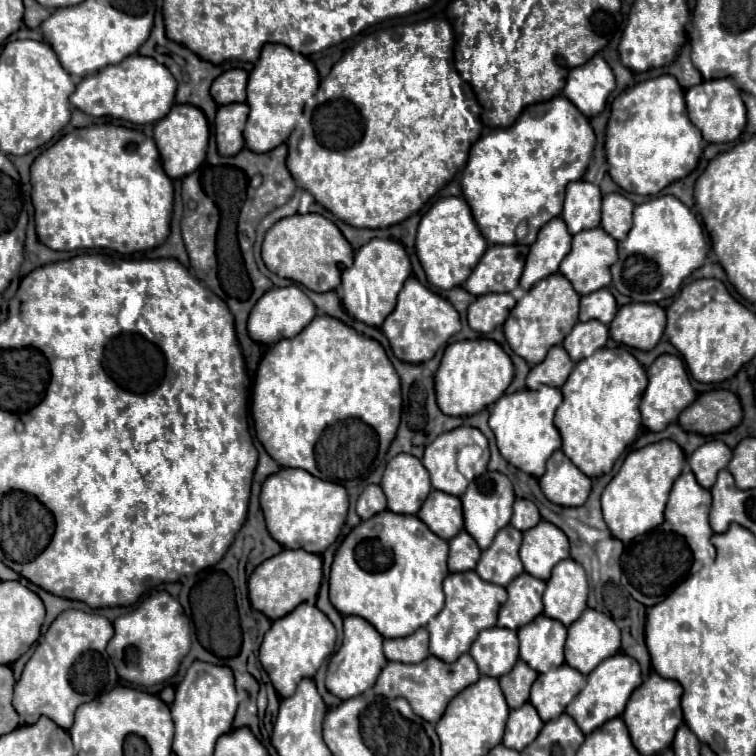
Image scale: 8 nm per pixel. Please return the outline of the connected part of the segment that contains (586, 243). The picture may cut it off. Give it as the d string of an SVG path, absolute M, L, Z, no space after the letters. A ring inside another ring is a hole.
M595 228L595 230L581 230L579 234L573 236L573 244L571 244L571 252L567 254L567 258L563 258L561 266L559 266L559 274L563 274L575 288L575 292L579 296L591 294L599 288L607 288L611 284L611 264L617 260L617 242L615 238L611 238L603 228Z

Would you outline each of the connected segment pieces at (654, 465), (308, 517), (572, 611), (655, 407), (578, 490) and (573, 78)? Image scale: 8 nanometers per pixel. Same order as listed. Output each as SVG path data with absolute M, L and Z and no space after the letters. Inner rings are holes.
M661 440L627 454L619 472L607 484L601 496L603 518L615 538L619 538L621 542L631 542L635 536L653 530L665 520L663 512L665 512L667 496L671 492L673 482L681 474L683 462L685 462L685 454L679 448L679 444L673 440Z
M281 468L269 476L261 488L261 508L267 532L289 550L323 554L339 536L347 518L347 490L335 482L323 482L299 468Z
M573 558L559 562L543 594L545 616L559 620L563 626L573 624L587 608L587 594L589 584L583 566Z
M663 354L659 356L649 368L647 368L647 378L649 378L649 386L643 394L641 400L641 418L643 418L643 426L651 432L661 432L669 422L677 420L677 416L697 398L695 390L689 384L689 376L685 370L685 364L671 354Z
M561 450L551 454L551 458L547 460L547 472L539 478L539 484L545 498L559 506L583 506L591 492L591 480Z
M595 54L589 62L569 72L563 96L571 100L587 118L593 118L605 108L613 90L615 76L609 64L599 54Z

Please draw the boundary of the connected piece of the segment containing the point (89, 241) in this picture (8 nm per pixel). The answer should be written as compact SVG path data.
M103 124L103 126L77 128L77 130L69 132L69 134L65 134L63 138L59 138L53 146L49 146L45 152L41 152L35 158L35 162L31 166L31 184L33 184L31 200L33 200L33 206L35 206L37 236L51 250L109 248L109 250L117 250L121 254L133 254L133 252L143 252L143 250L157 248L169 236L169 222L171 222L171 214L173 214L173 184L167 178L167 174L163 174L163 168L161 168L161 162L159 162L159 152L157 152L157 146L155 146L153 138L147 138L139 130L131 130L131 128L123 128L123 126L113 126L113 124Z

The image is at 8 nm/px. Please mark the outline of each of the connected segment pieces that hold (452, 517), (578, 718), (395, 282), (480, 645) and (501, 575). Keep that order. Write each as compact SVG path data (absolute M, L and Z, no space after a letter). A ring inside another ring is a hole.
M433 490L427 496L417 516L429 526L431 532L435 532L443 540L451 540L463 530L461 500L439 490Z
M619 652L619 654L603 660L587 676L587 686L573 698L571 706L567 706L567 714L571 714L571 718L583 730L583 734L591 734L599 726L603 726L607 720L617 718L617 716L623 714L625 704L627 704L631 692L637 686L641 686L641 670L639 670L639 664L631 656Z
M373 238L369 244L365 244L355 252L353 266L341 272L343 306L355 320L379 328L383 320L393 312L397 304L397 294L409 276L411 276L411 262L403 246L397 240Z
M499 626L483 630L473 642L469 654L483 676L501 678L503 674L509 674L519 660L517 632Z
M511 524L499 530L493 544L483 550L481 562L477 562L477 574L491 584L507 586L513 578L523 574L523 564L519 560L519 546L521 546L521 532L515 530Z

